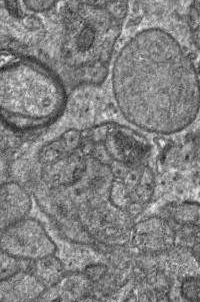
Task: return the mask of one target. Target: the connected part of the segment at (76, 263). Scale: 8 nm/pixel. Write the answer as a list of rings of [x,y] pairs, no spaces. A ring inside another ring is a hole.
[[[30,193],[30,208],[26,218],[38,221],[55,245],[54,256],[61,262],[66,273],[84,272],[92,265],[109,263],[109,251],[99,250],[95,244],[82,244],[65,238],[53,219],[39,206],[34,194]]]

